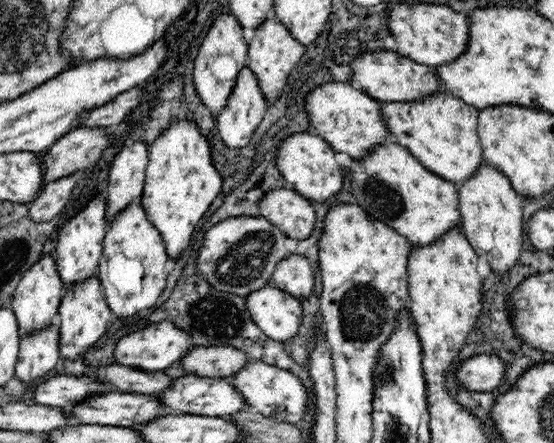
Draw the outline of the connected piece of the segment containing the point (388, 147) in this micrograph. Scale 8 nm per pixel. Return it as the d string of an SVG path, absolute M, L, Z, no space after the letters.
M393 140L374 148L350 169L354 200L373 218L406 236L417 246L438 241L461 224L458 186L427 170L404 146Z

